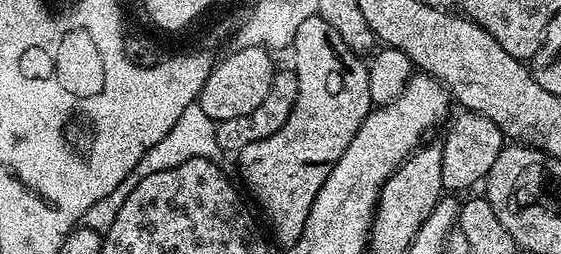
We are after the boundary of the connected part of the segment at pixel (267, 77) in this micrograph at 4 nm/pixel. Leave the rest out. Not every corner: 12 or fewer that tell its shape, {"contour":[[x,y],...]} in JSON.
{"contour":[[263,47],[223,54],[197,103],[215,124],[250,113],[272,87]]}

